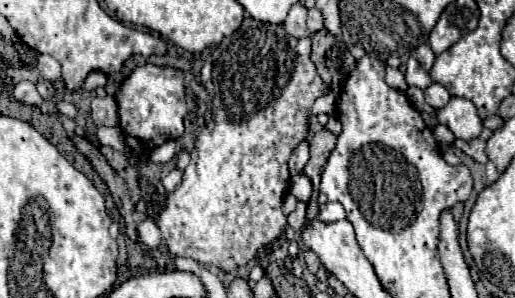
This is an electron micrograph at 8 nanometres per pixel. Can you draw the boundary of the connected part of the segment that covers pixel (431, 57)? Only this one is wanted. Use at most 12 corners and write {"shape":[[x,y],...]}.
{"shape":[[427,44],[415,50],[415,58],[429,72],[435,54]]}

